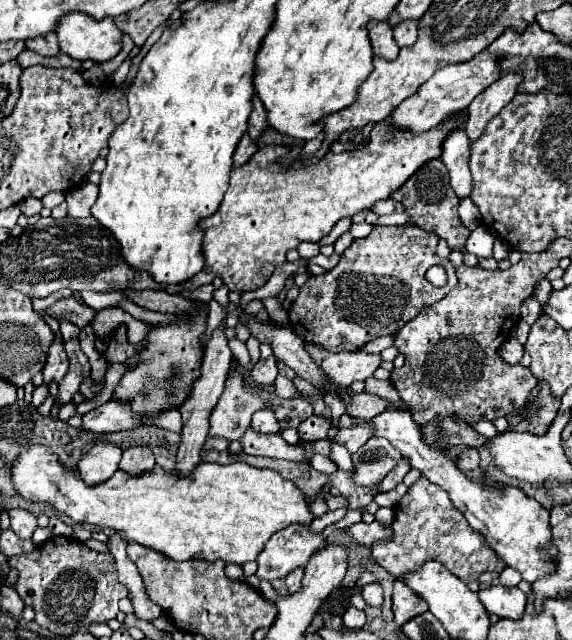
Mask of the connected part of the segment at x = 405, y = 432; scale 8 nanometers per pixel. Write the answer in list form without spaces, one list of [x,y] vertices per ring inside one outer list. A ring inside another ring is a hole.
[[[388,409],[380,415],[376,415],[368,423],[372,423],[372,427],[376,427],[374,437],[380,437],[380,435],[386,437],[402,453],[402,457],[408,459],[410,467],[416,467],[430,483],[436,483],[450,495],[450,501],[464,513],[468,523],[484,535],[486,543],[496,551],[496,555],[508,567],[516,569],[524,581],[534,583],[536,579],[554,571],[552,557],[556,555],[556,551],[552,551],[552,549],[546,553],[538,551],[540,545],[550,543],[550,523],[548,523],[550,511],[544,509],[538,501],[528,497],[516,485],[496,481],[488,471],[484,471],[484,475],[478,481],[468,479],[468,473],[460,471],[460,467],[456,467],[456,457],[450,457],[448,449],[434,449],[424,443],[422,431],[412,421],[410,411]]]

